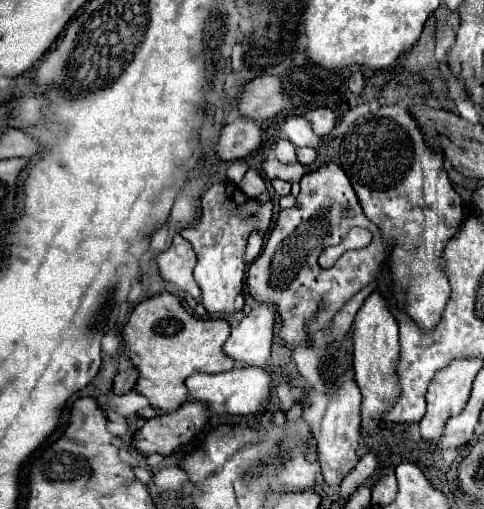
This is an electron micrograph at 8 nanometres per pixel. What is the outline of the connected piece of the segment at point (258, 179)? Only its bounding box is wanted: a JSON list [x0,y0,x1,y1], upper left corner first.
[239,169,267,197]

